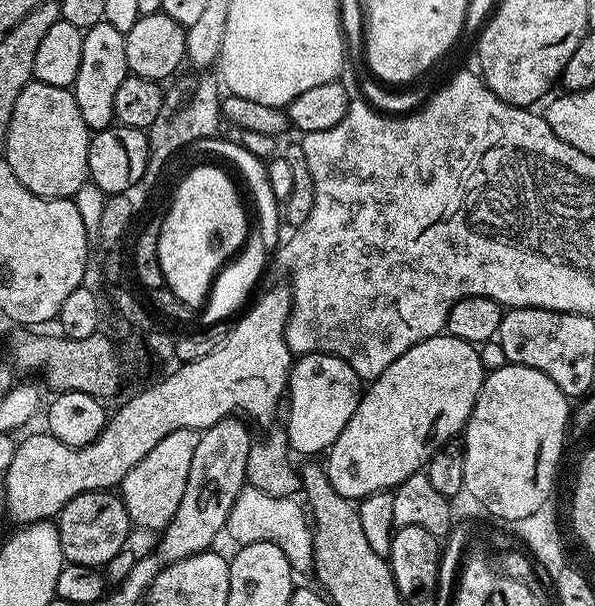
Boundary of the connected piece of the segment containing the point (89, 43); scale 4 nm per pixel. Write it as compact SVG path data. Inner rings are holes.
M102 20L94 27L83 30L83 34L82 63L78 63L78 79L71 90L78 103L78 111L82 111L82 119L86 119L88 130L106 129L116 121L114 95L122 79L130 76L126 63L125 33L110 27L110 23Z

